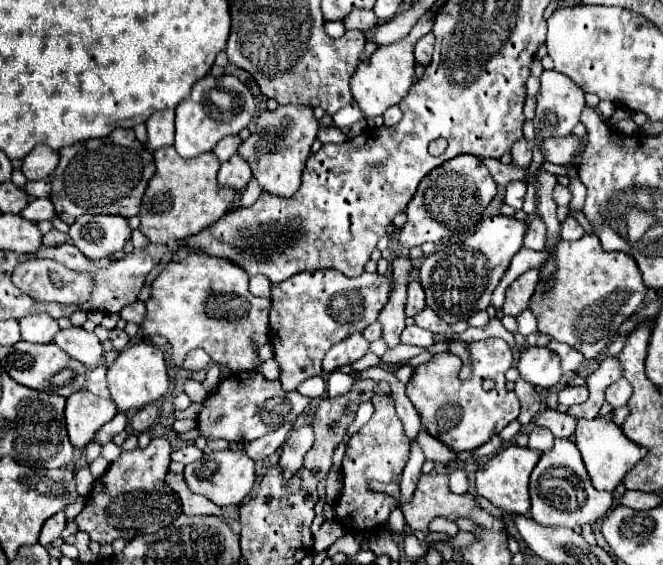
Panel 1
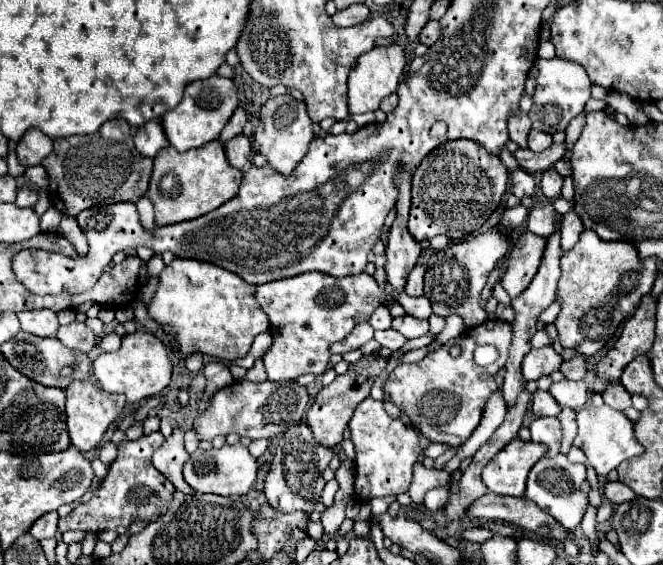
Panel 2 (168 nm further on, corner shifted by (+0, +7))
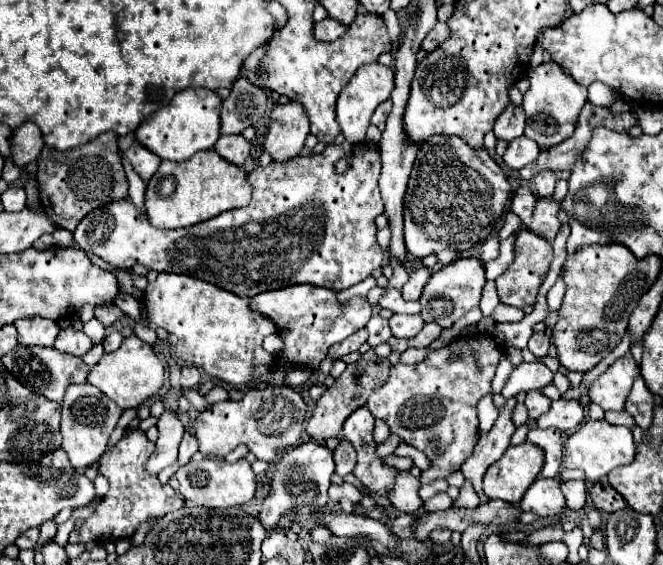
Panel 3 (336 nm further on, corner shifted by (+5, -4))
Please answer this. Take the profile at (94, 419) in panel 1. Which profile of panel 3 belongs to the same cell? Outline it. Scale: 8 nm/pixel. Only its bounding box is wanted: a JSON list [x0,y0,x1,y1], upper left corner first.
[61,383,123,469]

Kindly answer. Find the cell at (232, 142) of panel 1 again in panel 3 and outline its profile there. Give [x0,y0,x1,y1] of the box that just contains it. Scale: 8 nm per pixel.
[221,77,269,135]

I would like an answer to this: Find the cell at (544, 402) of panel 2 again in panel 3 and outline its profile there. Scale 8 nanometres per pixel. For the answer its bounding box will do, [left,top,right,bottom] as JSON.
[525,391,551,419]

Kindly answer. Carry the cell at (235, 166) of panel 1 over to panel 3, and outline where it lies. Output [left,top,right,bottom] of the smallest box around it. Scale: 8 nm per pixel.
[215,135,251,165]

